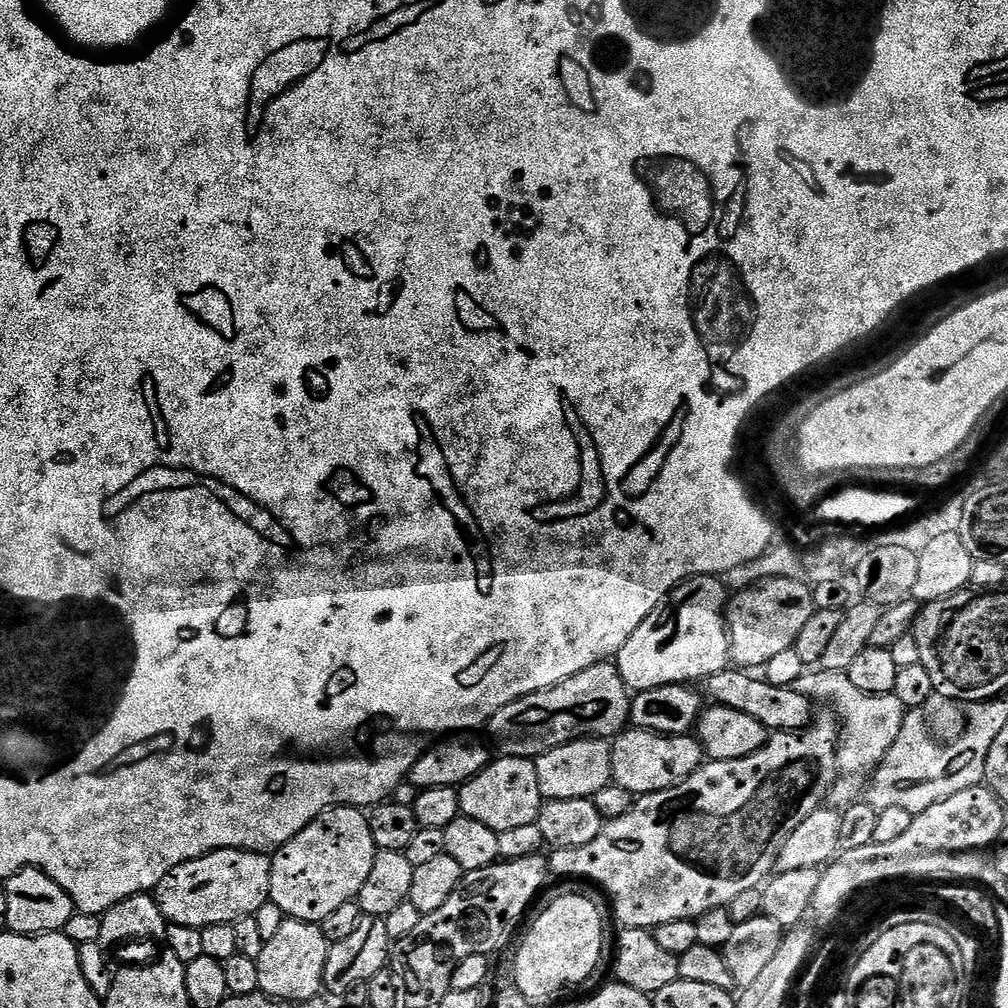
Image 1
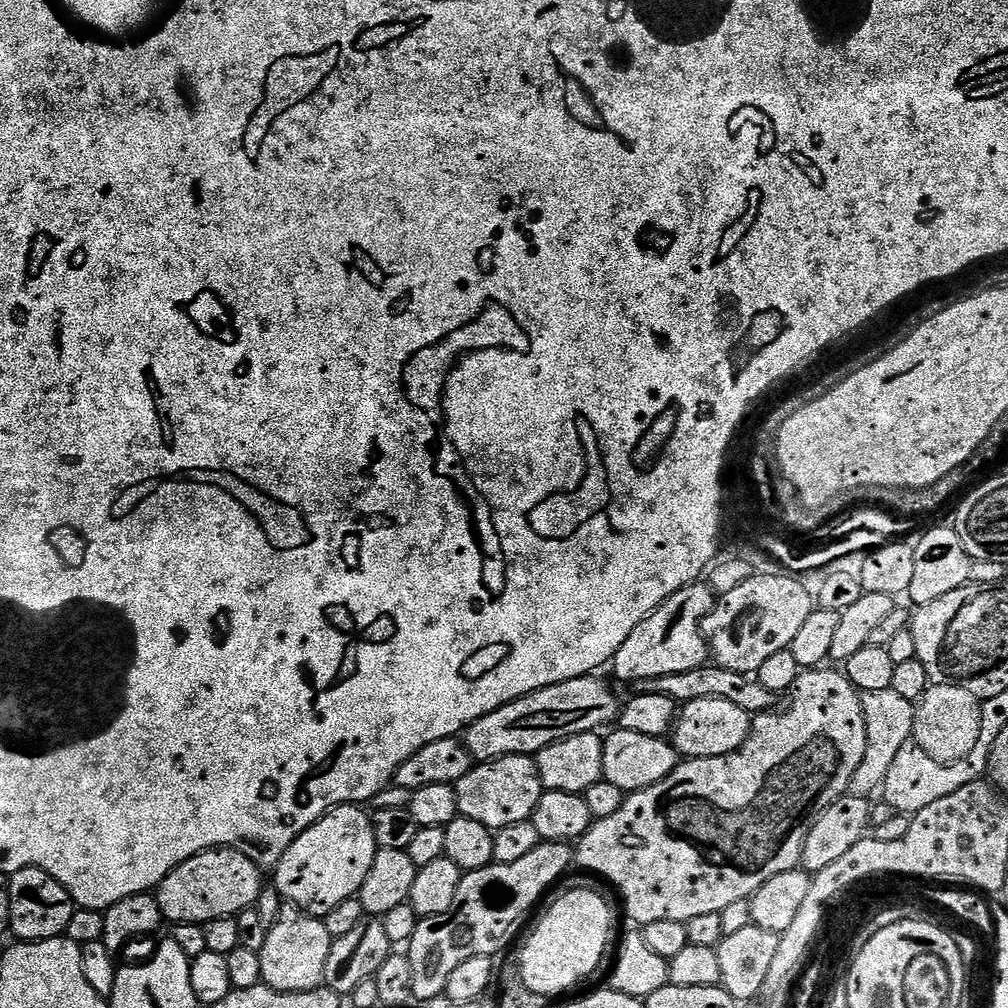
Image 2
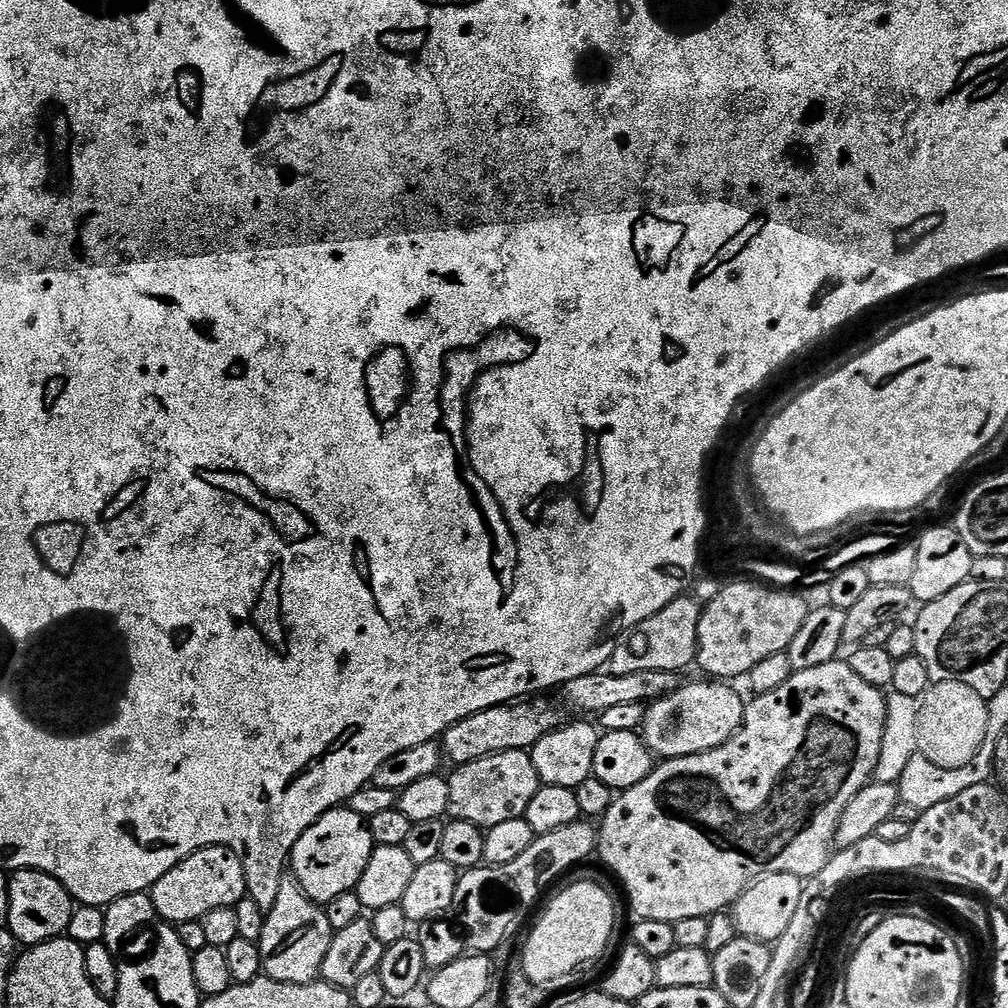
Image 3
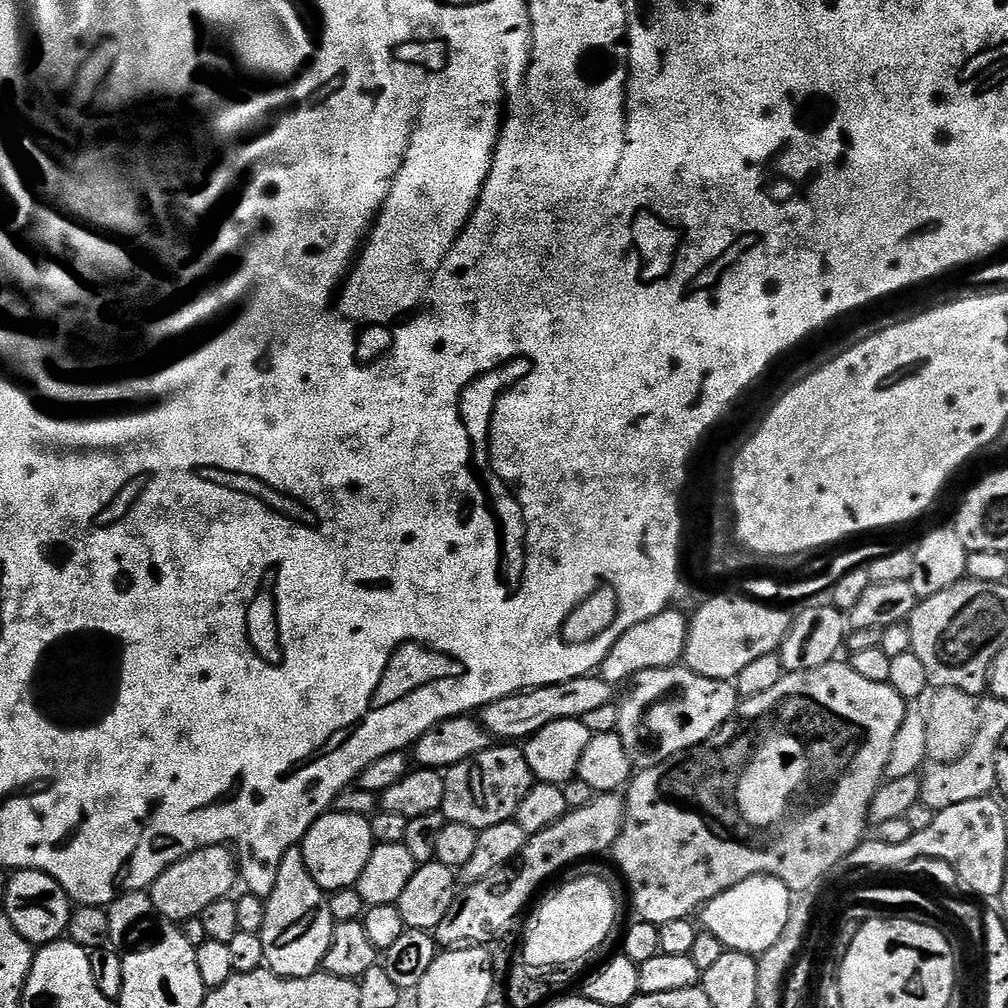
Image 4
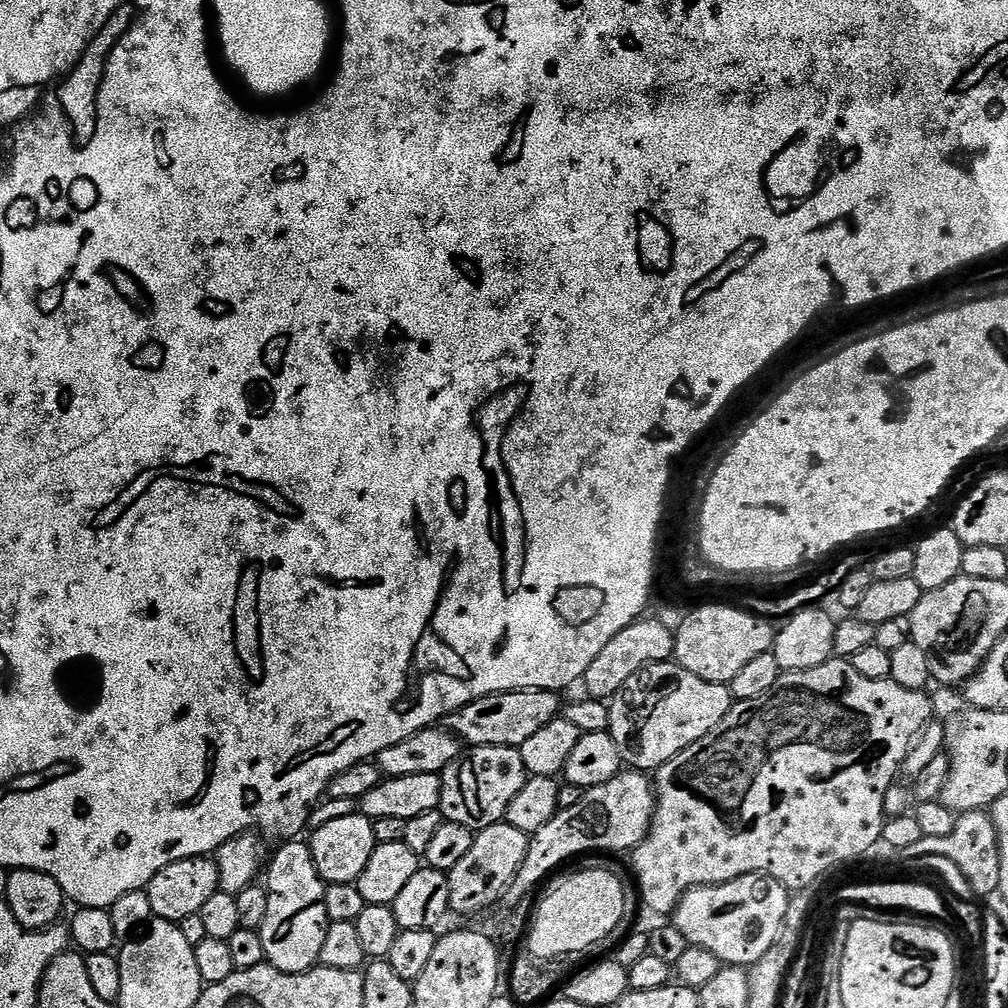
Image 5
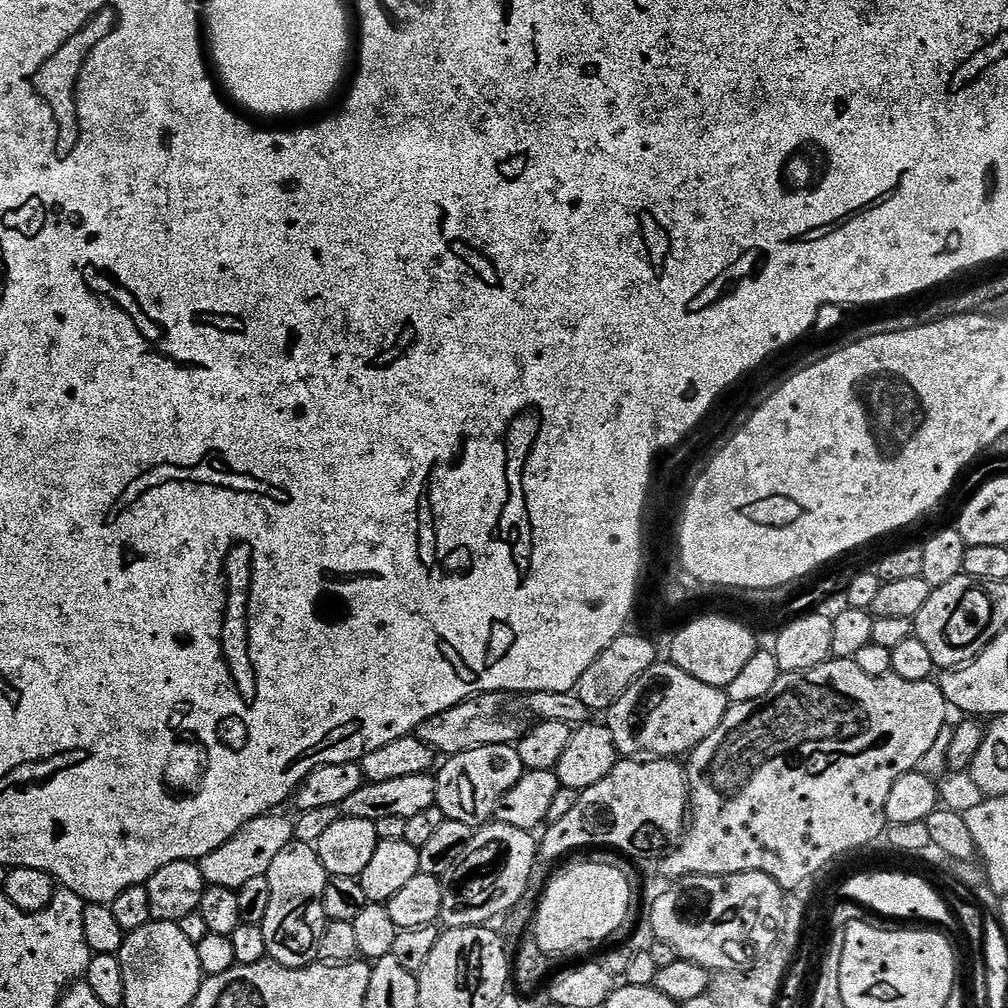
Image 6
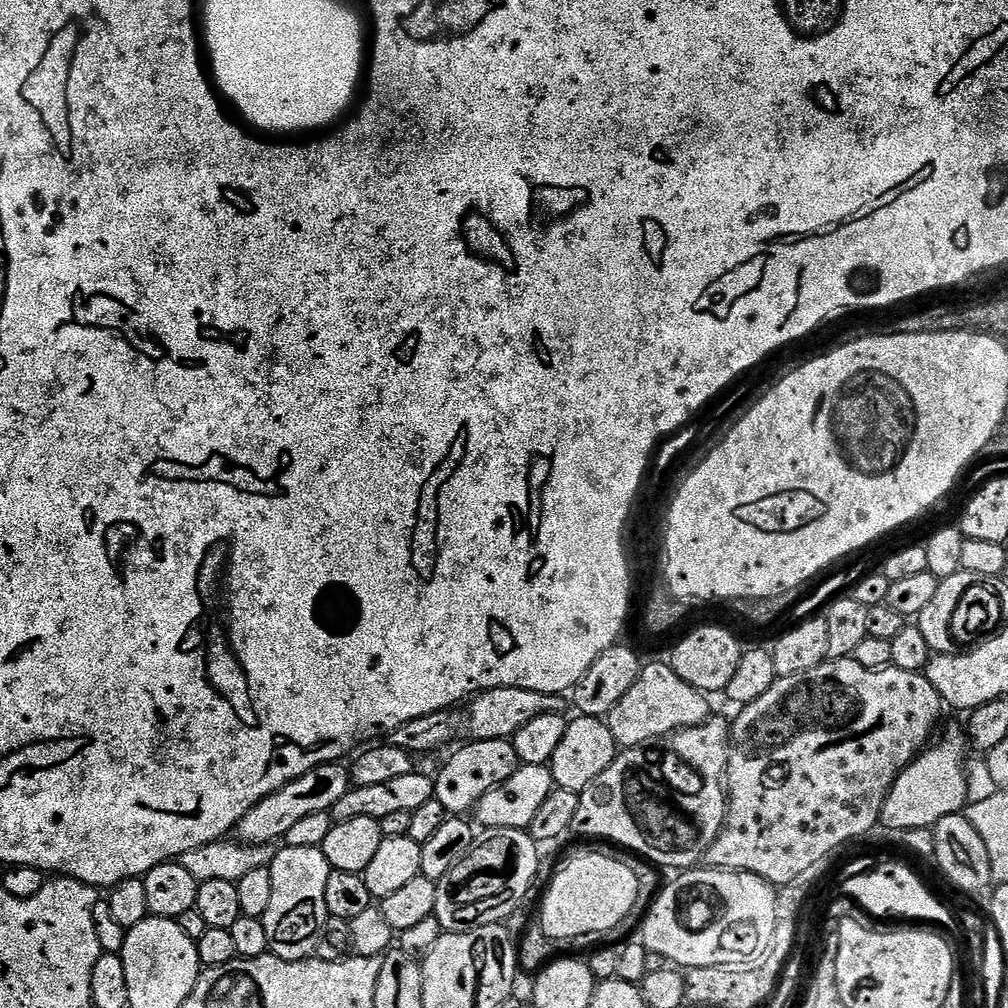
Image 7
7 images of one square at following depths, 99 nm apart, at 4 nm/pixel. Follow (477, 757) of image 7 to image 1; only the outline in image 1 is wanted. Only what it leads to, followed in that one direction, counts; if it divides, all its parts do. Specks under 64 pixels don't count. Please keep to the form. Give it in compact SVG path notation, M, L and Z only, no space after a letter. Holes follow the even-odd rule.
M501 755L499 759L493 759L477 776L459 785L458 791L460 811L463 815L474 818L474 822L482 822L482 826L490 826L490 830L501 833L515 830L518 826L536 823L545 798L538 786L535 759L506 755Z

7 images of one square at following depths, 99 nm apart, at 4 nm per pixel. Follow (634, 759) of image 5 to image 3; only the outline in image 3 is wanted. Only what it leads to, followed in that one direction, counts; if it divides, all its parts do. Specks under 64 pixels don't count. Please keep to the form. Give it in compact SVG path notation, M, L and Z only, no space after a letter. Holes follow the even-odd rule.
M685 682L674 694L647 705L642 725L642 741L653 757L661 761L702 754L726 742L742 726L745 697L740 697L728 682Z

